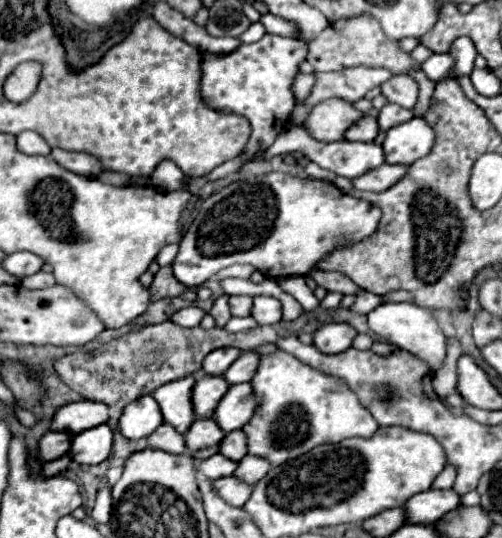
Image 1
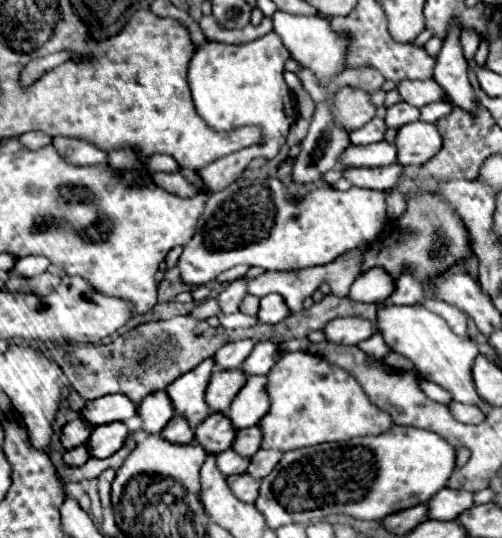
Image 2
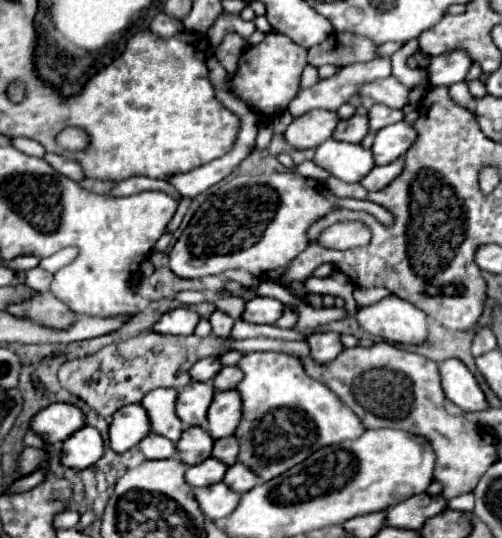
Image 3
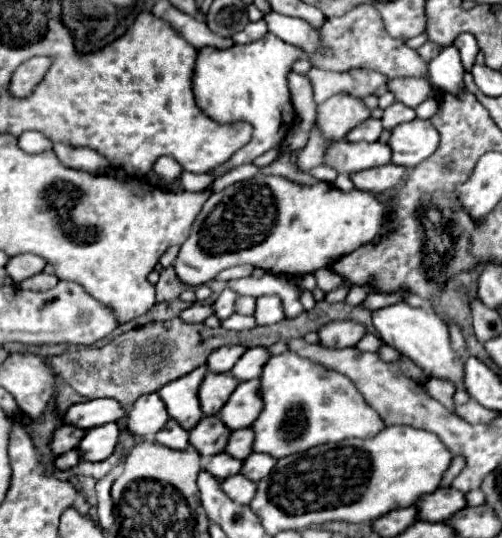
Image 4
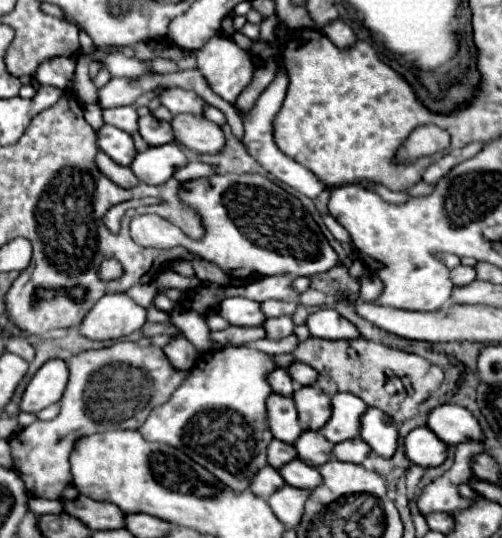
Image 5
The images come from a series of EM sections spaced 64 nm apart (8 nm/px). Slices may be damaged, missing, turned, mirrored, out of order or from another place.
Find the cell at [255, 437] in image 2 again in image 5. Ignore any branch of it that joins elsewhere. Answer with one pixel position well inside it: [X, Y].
[278, 454]

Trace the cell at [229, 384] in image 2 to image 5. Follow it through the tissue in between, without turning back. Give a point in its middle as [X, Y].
[313, 408]

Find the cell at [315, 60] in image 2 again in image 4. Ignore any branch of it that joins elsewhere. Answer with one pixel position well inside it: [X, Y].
[291, 30]

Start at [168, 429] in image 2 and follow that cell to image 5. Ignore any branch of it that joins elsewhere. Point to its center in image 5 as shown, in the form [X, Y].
[355, 452]

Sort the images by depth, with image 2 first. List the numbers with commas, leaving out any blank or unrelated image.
2, 4, 1, 3, 5

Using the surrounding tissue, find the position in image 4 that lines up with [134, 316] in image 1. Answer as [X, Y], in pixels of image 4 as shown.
[134, 316]

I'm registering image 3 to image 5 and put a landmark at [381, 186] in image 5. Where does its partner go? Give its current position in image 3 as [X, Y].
[120, 186]

